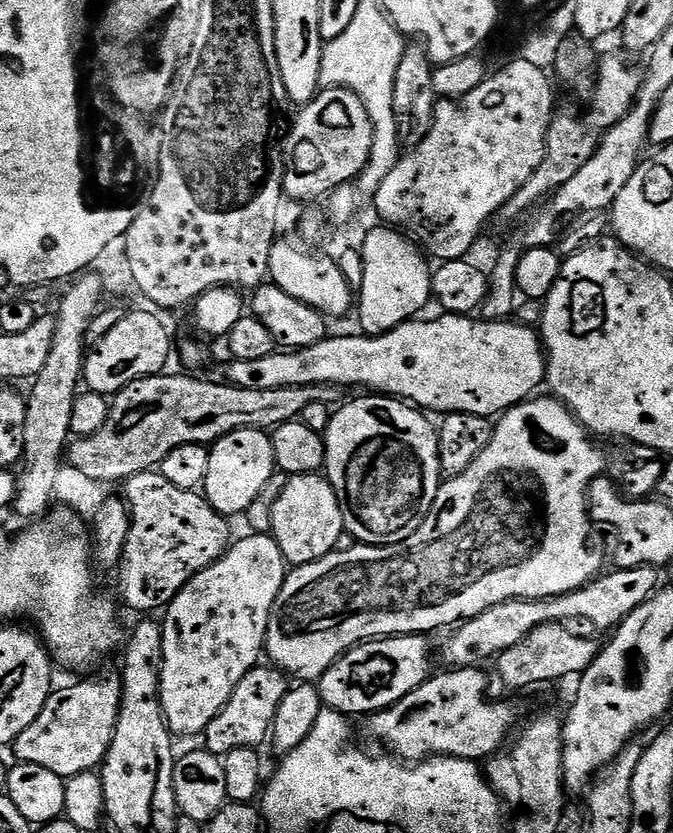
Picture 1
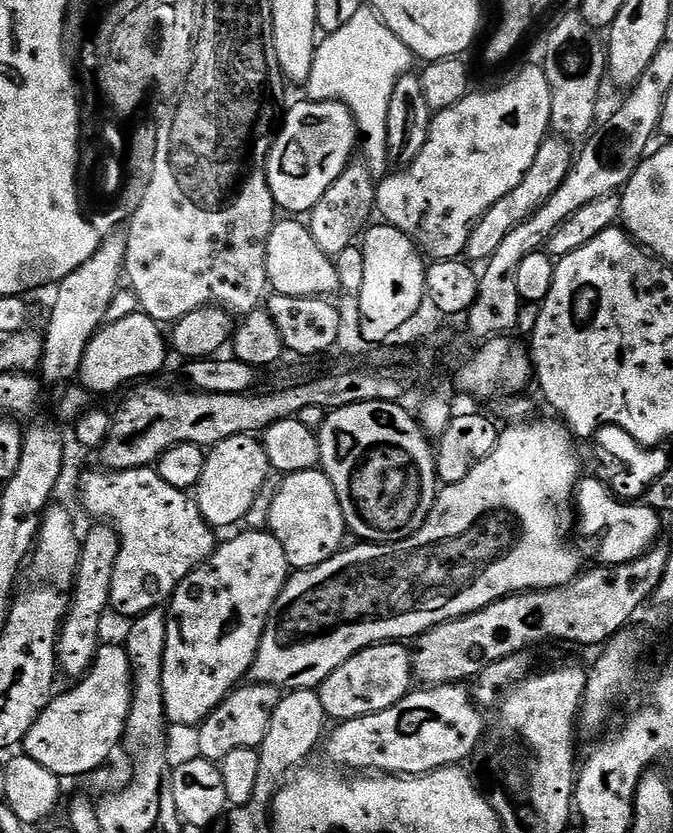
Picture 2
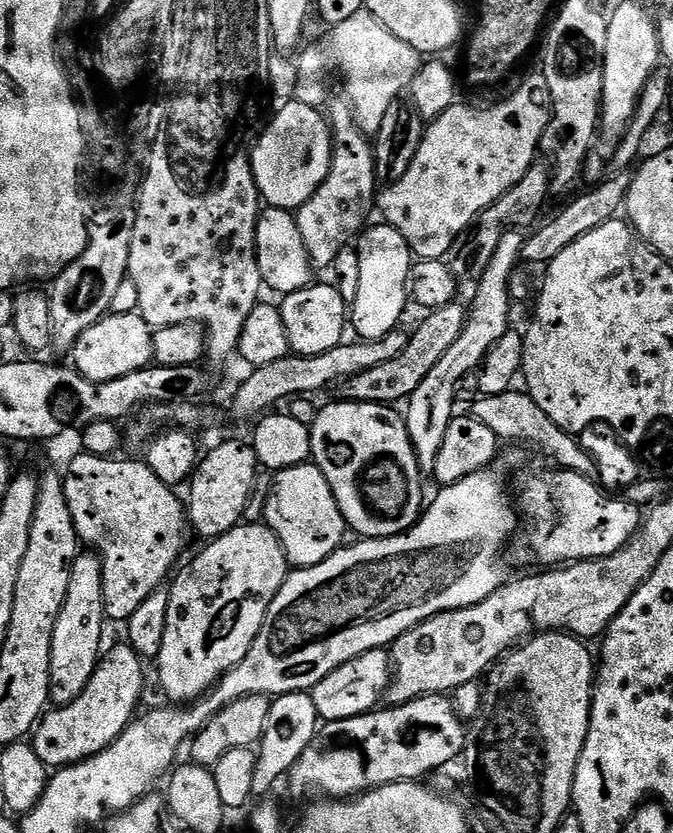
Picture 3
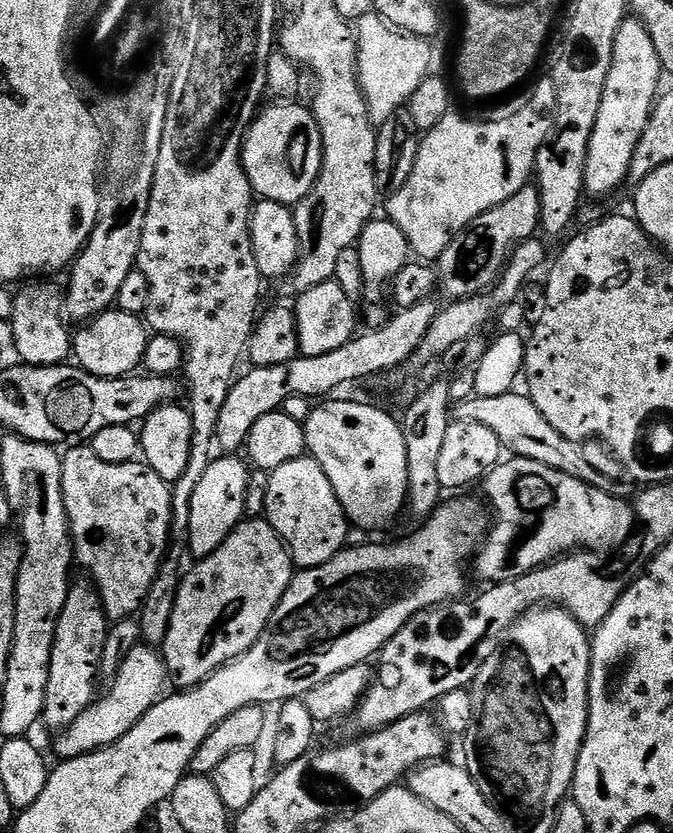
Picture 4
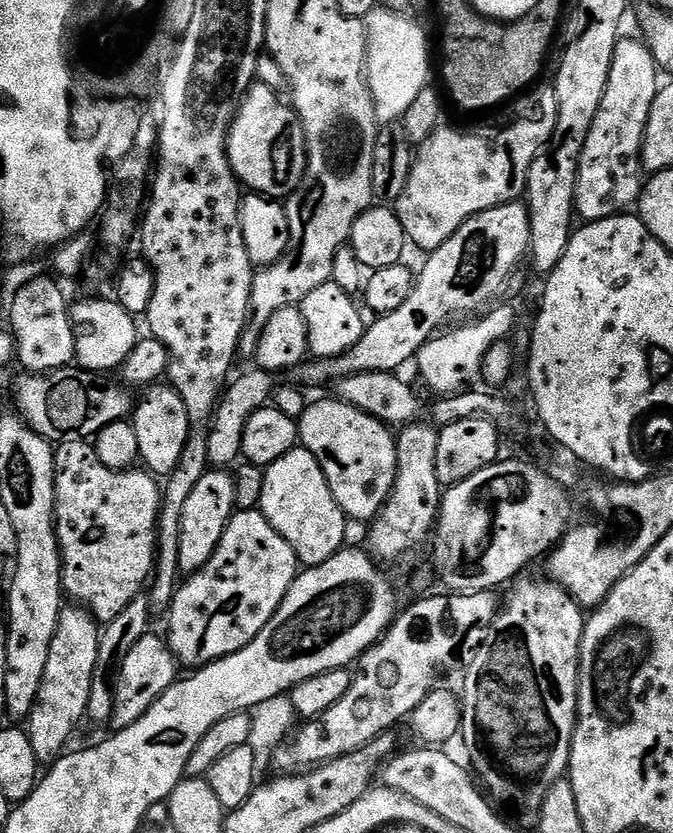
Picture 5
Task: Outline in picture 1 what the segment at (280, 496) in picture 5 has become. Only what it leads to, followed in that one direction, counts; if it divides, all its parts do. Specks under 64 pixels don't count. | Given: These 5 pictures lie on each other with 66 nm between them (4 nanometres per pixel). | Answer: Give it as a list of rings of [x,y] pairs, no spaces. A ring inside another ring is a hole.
[[[320,474],[291,477],[278,502],[274,502],[270,534],[278,542],[285,561],[292,566],[309,564],[337,551],[339,544],[336,543],[345,535],[345,530],[332,483]]]

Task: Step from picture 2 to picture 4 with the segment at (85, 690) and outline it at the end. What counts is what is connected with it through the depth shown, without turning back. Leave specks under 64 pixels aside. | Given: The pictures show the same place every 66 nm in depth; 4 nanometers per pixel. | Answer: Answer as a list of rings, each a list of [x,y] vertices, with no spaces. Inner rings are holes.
[[[143,642],[135,644],[128,657],[120,663],[116,675],[111,677],[109,684],[112,685],[105,692],[103,689],[99,699],[82,710],[82,714],[78,714],[78,718],[74,718],[74,722],[57,735],[60,737],[56,740],[55,759],[60,762],[73,760],[118,742],[118,738],[125,736],[165,695],[164,680],[166,684],[163,655]]]

